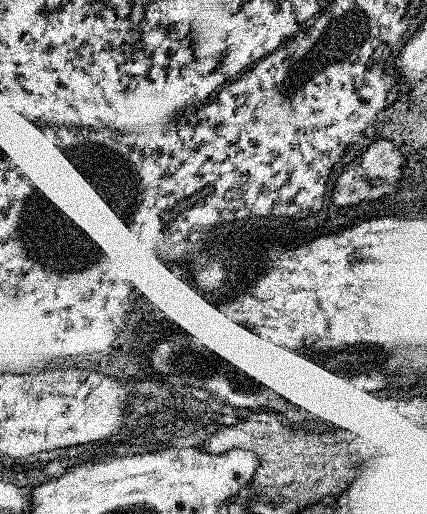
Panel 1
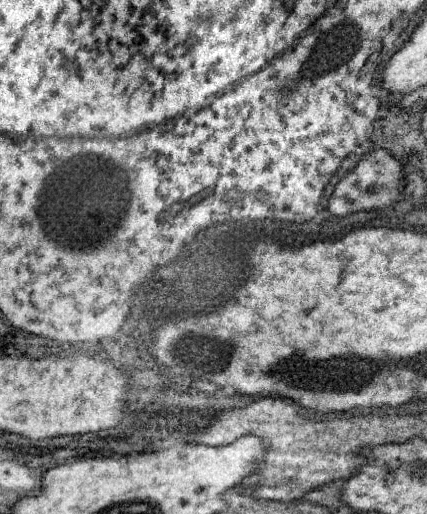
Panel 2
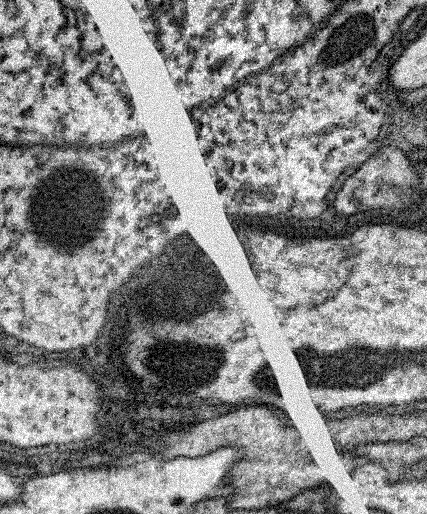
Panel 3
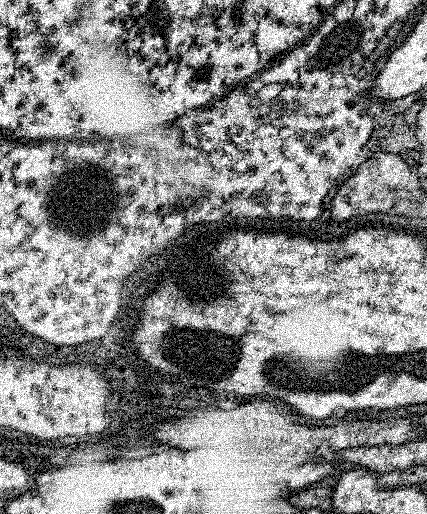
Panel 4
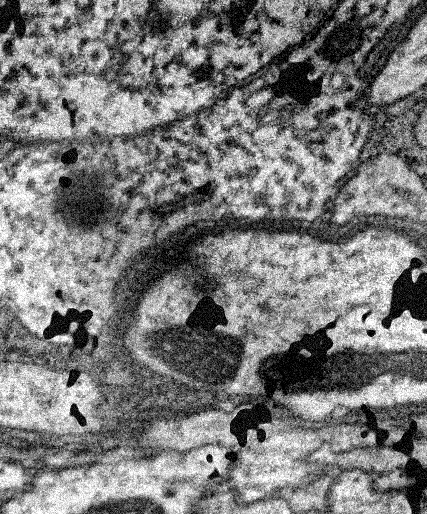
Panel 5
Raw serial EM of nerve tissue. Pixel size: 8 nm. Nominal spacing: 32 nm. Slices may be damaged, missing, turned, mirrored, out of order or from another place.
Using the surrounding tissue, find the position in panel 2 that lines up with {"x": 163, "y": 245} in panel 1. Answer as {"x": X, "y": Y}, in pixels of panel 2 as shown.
{"x": 157, "y": 252}

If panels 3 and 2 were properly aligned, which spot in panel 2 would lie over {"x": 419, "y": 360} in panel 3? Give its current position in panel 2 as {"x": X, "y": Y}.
{"x": 408, "y": 366}

